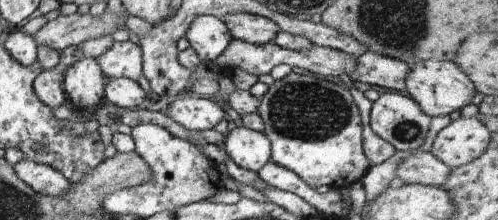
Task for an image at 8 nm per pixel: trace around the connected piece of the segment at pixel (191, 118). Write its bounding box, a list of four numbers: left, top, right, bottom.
[166,94,225,130]

